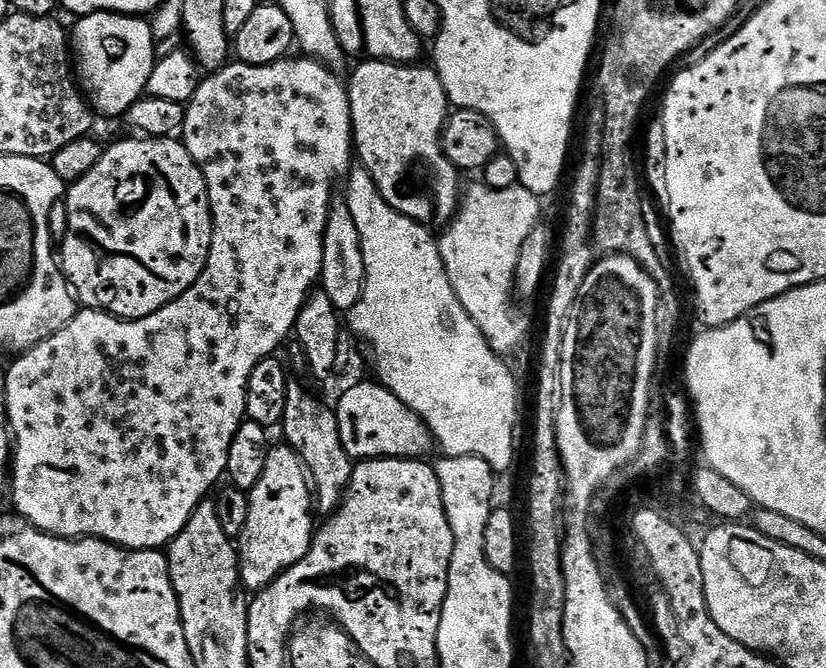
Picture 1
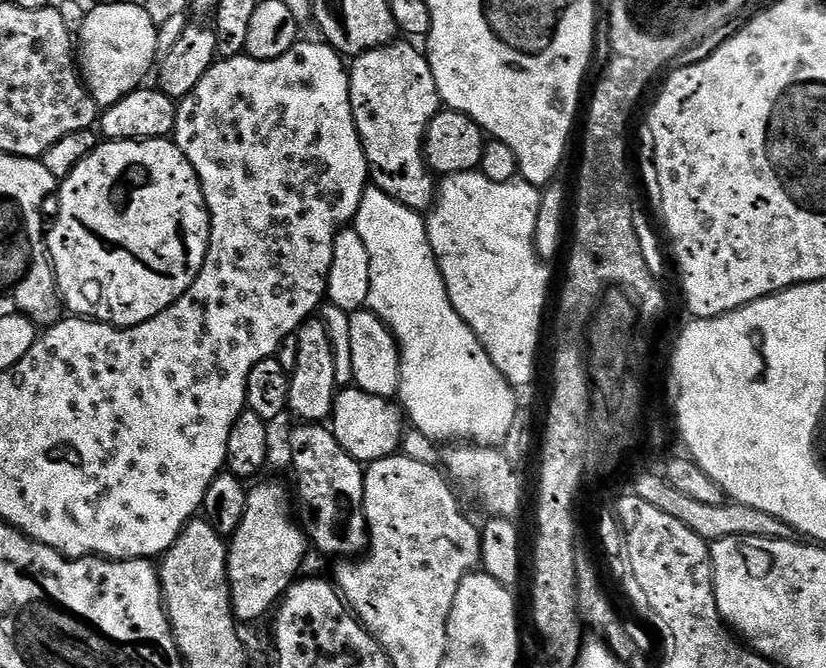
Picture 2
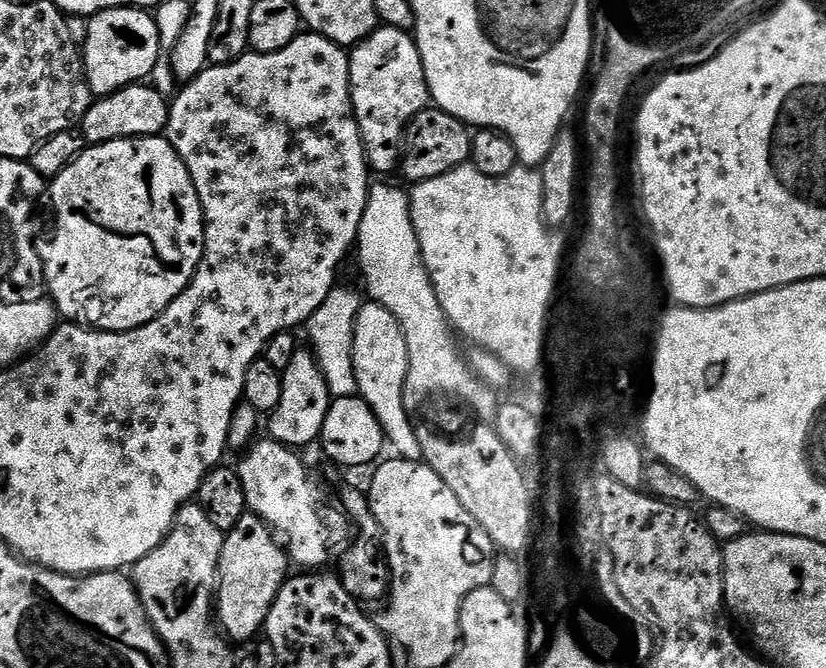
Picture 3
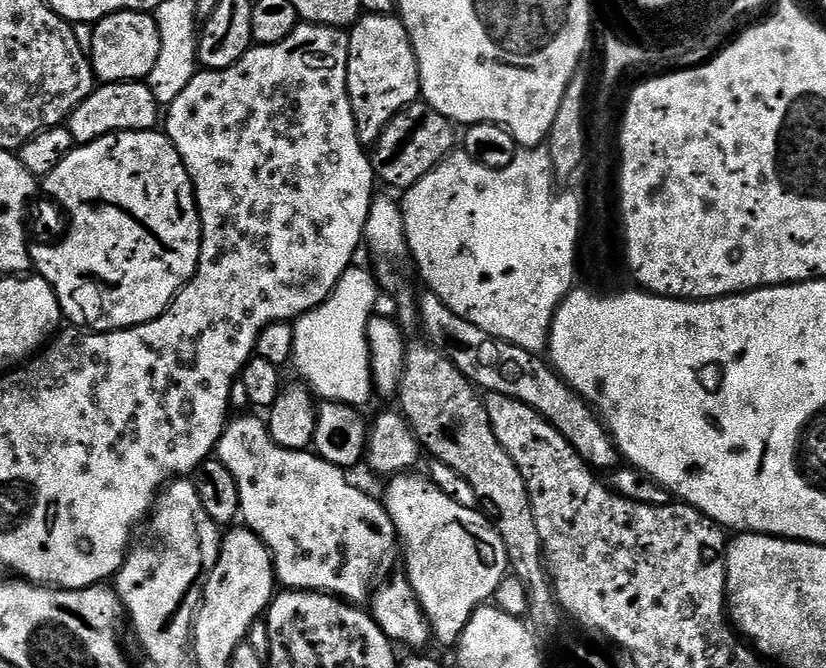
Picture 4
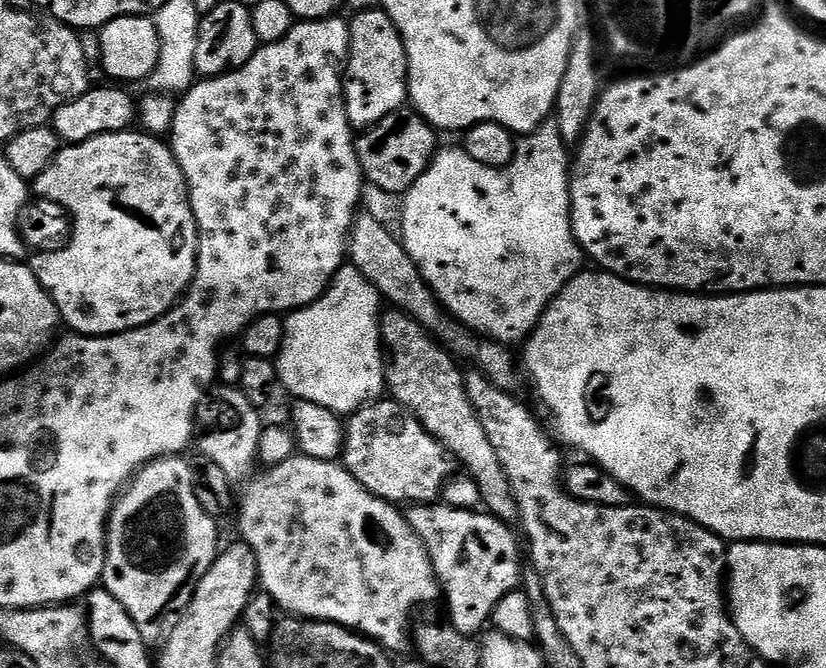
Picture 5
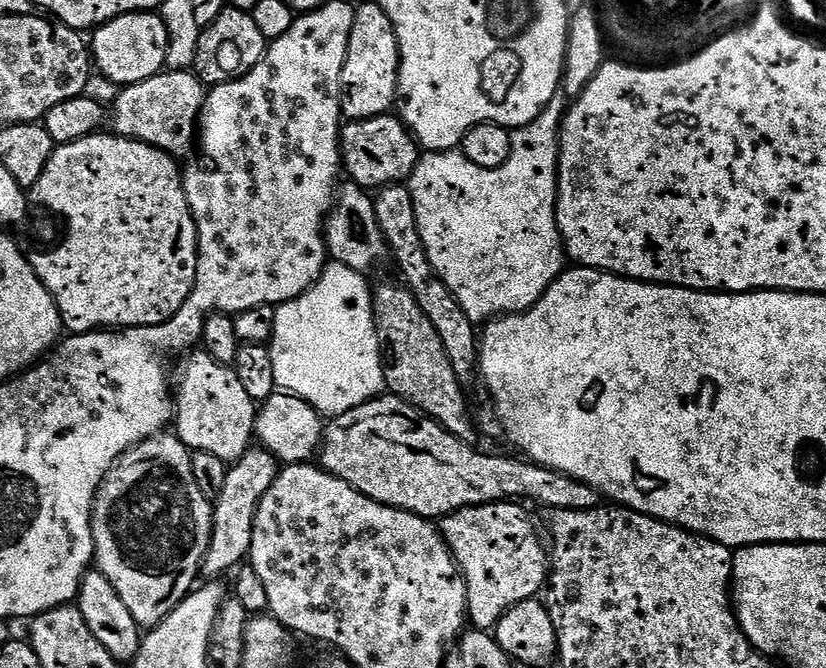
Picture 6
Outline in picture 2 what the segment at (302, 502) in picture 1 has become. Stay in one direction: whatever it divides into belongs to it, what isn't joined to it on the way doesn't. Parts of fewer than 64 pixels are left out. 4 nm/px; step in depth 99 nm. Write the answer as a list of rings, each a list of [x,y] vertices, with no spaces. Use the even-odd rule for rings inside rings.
[[[260,484],[249,491],[246,514],[242,514],[242,522],[228,544],[228,585],[237,621],[260,620],[268,611],[269,615],[294,583],[295,572],[304,560],[306,532],[288,517],[291,512],[288,492],[282,485]]]

